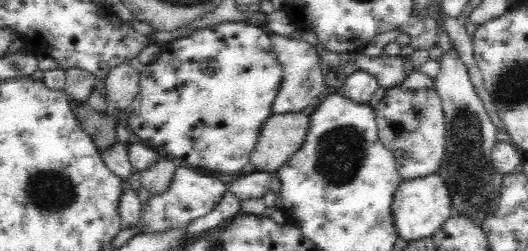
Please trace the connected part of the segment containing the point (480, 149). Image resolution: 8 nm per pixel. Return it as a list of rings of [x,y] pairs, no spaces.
[[[450,42],[451,48],[441,54],[441,70],[434,79],[437,94],[442,100],[446,120],[446,151],[439,175],[446,181],[450,191],[451,206],[459,216],[469,216],[480,225],[497,208],[503,175],[491,164],[491,153],[497,143],[497,129],[491,123],[483,102],[475,92],[474,85],[459,51]]]

